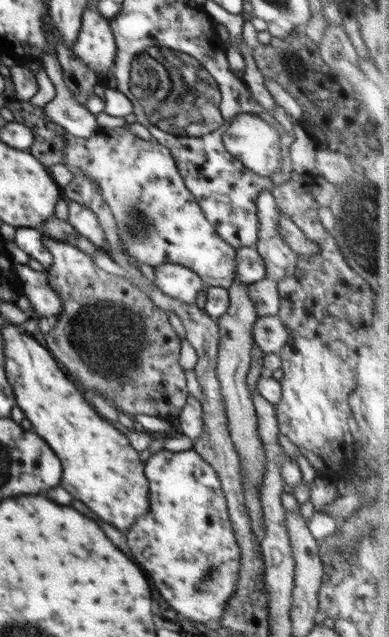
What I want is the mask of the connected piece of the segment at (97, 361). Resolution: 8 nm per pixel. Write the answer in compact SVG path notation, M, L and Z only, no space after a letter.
M43 235L43 245L53 256L53 265L47 269L47 281L62 301L63 309L53 330L45 335L49 351L57 361L69 369L69 363L79 363L75 359L85 359L91 373L97 375L97 385L105 399L127 415L147 414L163 419L178 418L185 401L163 401L163 393L187 391L185 372L179 366L179 351L182 339L177 336L169 323L166 312L155 306L147 294L133 287L123 277L115 277L100 268L96 261L84 251L69 244Z

